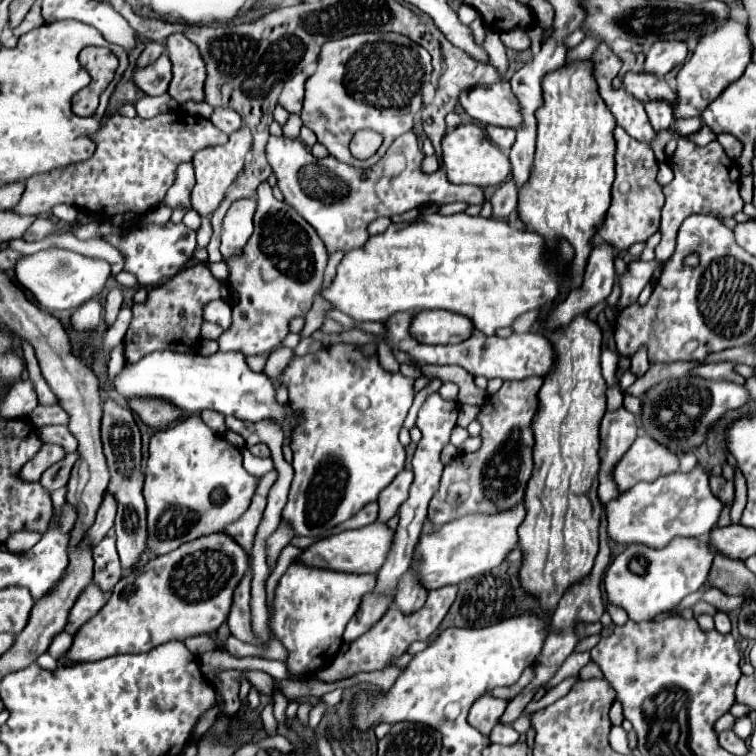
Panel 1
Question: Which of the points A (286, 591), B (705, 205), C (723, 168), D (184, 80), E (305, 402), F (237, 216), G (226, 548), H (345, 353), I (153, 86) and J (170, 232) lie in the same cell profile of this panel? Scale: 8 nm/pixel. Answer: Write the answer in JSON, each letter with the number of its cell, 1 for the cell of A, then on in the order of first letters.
{"A":1,"B":2,"C":2,"D":3,"E":4,"F":5,"G":6,"H":4,"I":7,"J":8}

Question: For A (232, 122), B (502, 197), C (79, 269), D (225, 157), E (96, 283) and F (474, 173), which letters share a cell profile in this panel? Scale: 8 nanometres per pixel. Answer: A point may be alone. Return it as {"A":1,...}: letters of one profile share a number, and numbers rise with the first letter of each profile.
{"A":1,"B":2,"C":3,"D":4,"E":3,"F":5}

